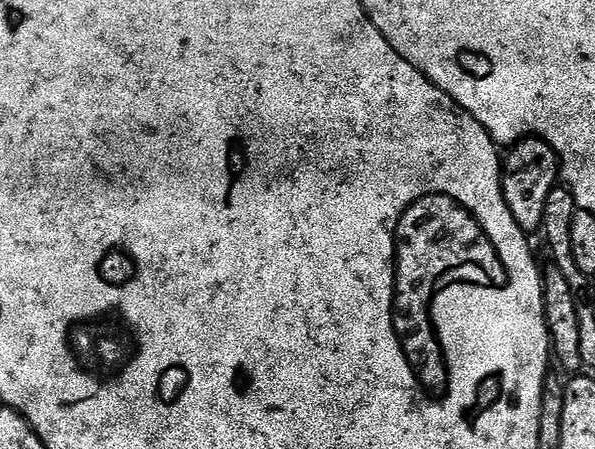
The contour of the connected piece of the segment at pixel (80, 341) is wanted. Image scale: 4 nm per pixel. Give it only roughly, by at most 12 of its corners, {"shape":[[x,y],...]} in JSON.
{"shape":[[105,308],[65,328],[73,380],[117,384],[141,344]]}

